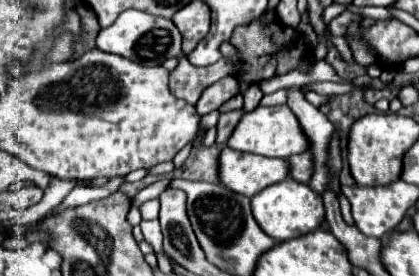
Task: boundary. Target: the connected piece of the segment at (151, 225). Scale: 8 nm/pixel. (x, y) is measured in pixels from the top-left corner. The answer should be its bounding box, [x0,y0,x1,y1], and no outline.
[140,219,164,253]

